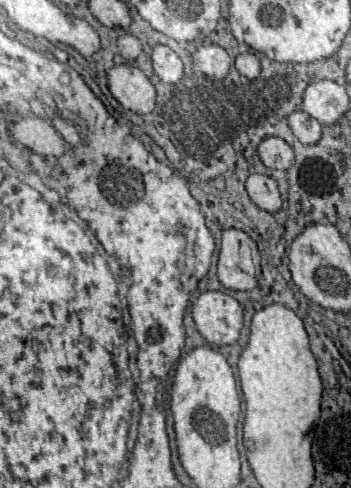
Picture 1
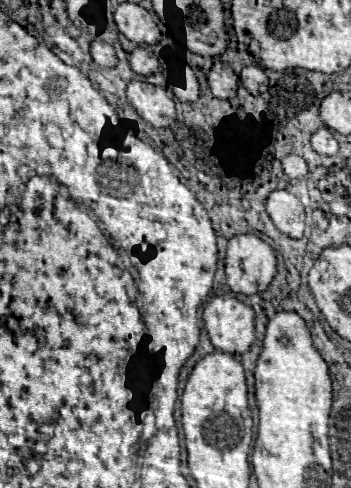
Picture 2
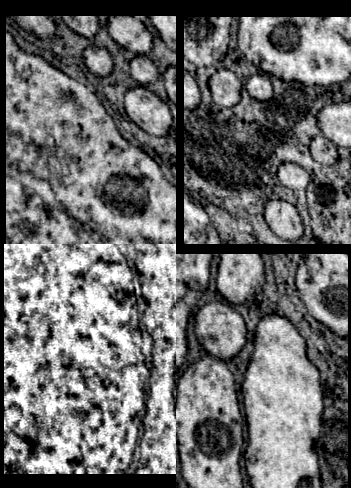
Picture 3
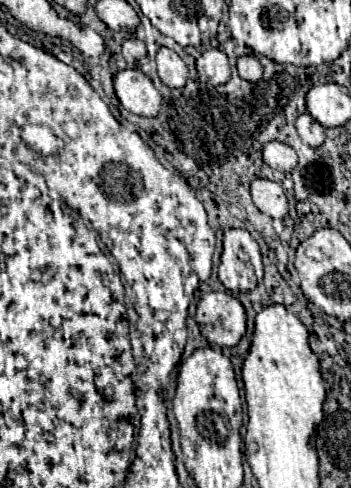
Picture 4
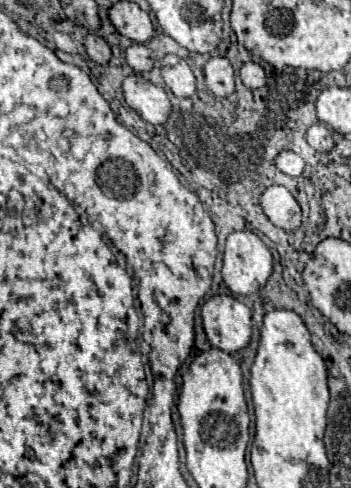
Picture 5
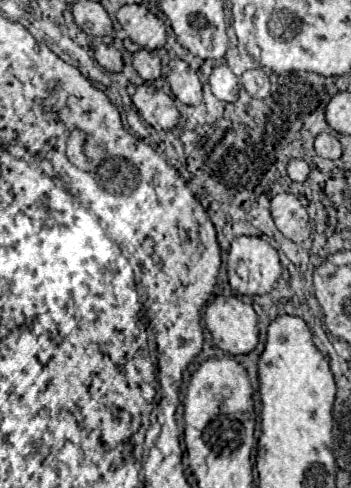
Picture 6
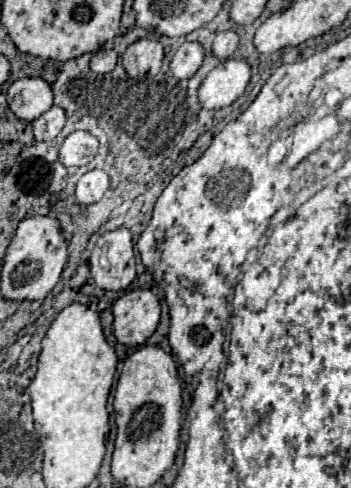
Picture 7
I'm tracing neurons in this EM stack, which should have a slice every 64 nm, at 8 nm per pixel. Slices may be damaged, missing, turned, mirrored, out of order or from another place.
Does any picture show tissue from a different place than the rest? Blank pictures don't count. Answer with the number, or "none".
none

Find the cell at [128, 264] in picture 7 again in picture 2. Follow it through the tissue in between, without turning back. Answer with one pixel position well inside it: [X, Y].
[251, 263]

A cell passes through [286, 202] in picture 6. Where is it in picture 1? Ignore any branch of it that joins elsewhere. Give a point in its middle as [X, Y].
[264, 191]

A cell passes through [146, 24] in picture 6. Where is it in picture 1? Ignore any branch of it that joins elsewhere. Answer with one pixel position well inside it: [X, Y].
[111, 13]

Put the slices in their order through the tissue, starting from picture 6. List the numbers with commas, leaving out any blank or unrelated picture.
6, 2, 5, 3, 4, 1, 7

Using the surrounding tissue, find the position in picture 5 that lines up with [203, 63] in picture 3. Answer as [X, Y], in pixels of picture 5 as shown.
[195, 46]

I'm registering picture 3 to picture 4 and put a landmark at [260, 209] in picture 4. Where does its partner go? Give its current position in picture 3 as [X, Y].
[268, 226]

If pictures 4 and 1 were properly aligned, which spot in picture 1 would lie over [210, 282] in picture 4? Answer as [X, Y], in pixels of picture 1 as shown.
[210, 282]

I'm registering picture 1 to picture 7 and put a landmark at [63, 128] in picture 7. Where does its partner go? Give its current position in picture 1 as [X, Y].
[287, 128]

